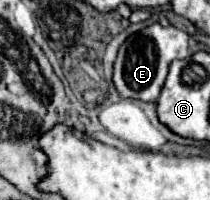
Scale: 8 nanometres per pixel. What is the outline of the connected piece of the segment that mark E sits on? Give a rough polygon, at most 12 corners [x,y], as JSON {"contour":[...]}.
{"contour":[[144,27],[114,63],[120,97],[156,101],[170,63],[190,57],[190,35]]}

